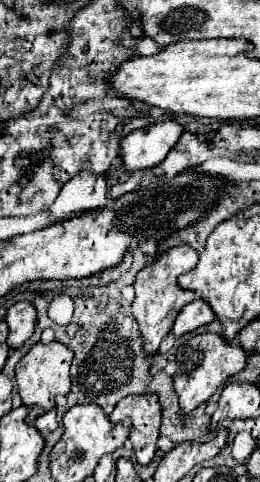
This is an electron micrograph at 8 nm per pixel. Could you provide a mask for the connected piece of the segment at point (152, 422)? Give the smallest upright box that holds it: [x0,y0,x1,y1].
[129,394,161,466]

